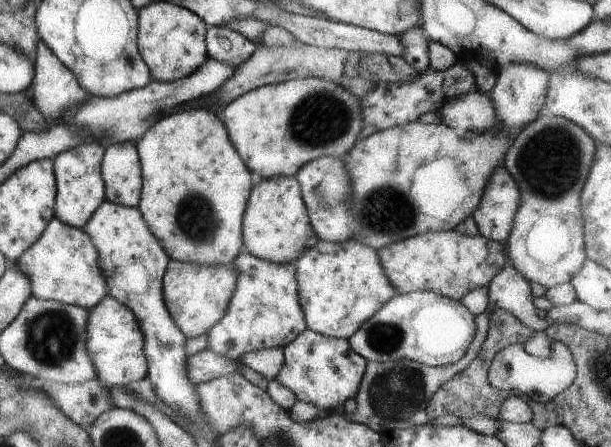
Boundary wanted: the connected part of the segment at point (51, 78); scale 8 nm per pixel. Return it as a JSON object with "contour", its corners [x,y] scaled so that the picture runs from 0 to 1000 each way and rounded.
{"contour":[[[64,87],[61,96],[59,114],[61,125],[56,134],[57,163],[46,199],[57,242],[74,264],[98,266],[101,253],[111,253],[111,244],[118,244],[121,235],[134,235],[134,226],[147,221],[149,208],[131,195],[121,163],[79,110],[79,101],[69,87]]]}

